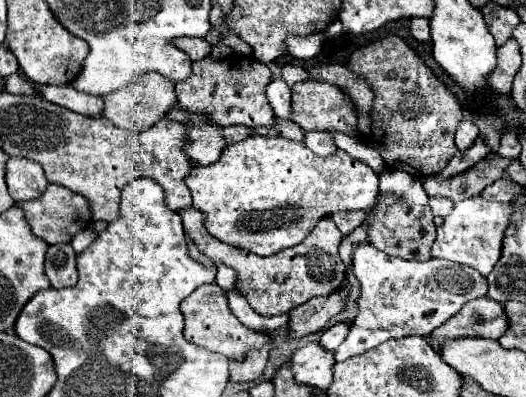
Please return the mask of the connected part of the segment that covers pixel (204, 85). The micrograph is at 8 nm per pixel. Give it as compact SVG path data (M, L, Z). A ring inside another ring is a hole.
M228 56L228 60L212 62L212 58L204 58L192 62L192 76L180 84L176 84L178 104L196 114L210 114L214 122L220 126L242 124L248 128L272 126L274 112L266 100L266 86L272 82L272 72L266 64L260 64L248 56Z

